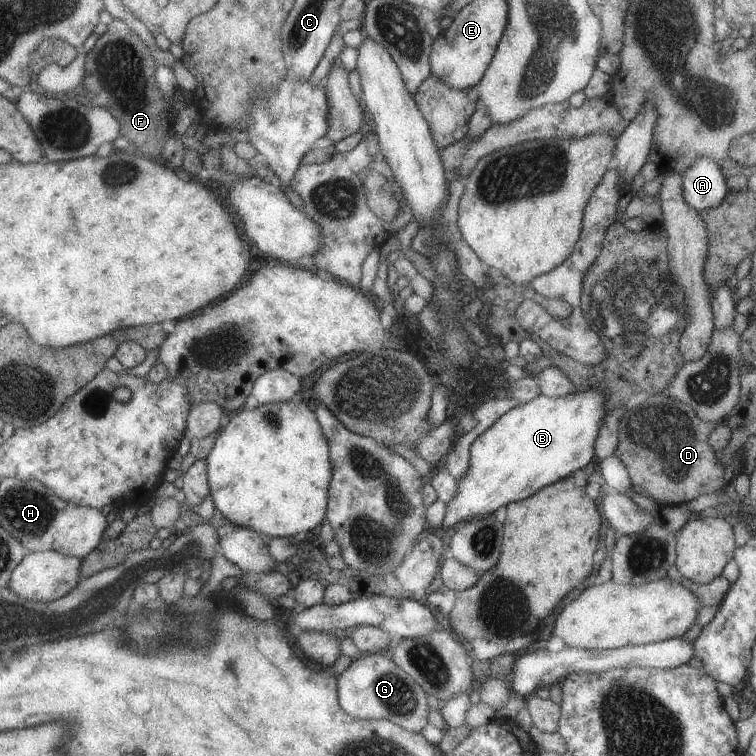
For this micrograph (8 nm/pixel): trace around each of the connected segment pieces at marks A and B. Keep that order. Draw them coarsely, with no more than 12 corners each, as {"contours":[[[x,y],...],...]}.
{"contours":[[[695,158],[681,196],[699,212],[720,208],[728,190],[713,160]],[[539,395],[471,441],[440,532],[593,458],[605,396]]]}

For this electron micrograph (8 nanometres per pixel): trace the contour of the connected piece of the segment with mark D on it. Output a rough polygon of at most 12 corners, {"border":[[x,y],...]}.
{"border":[[663,393],[625,408],[614,454],[661,505],[728,474],[697,418]]}

